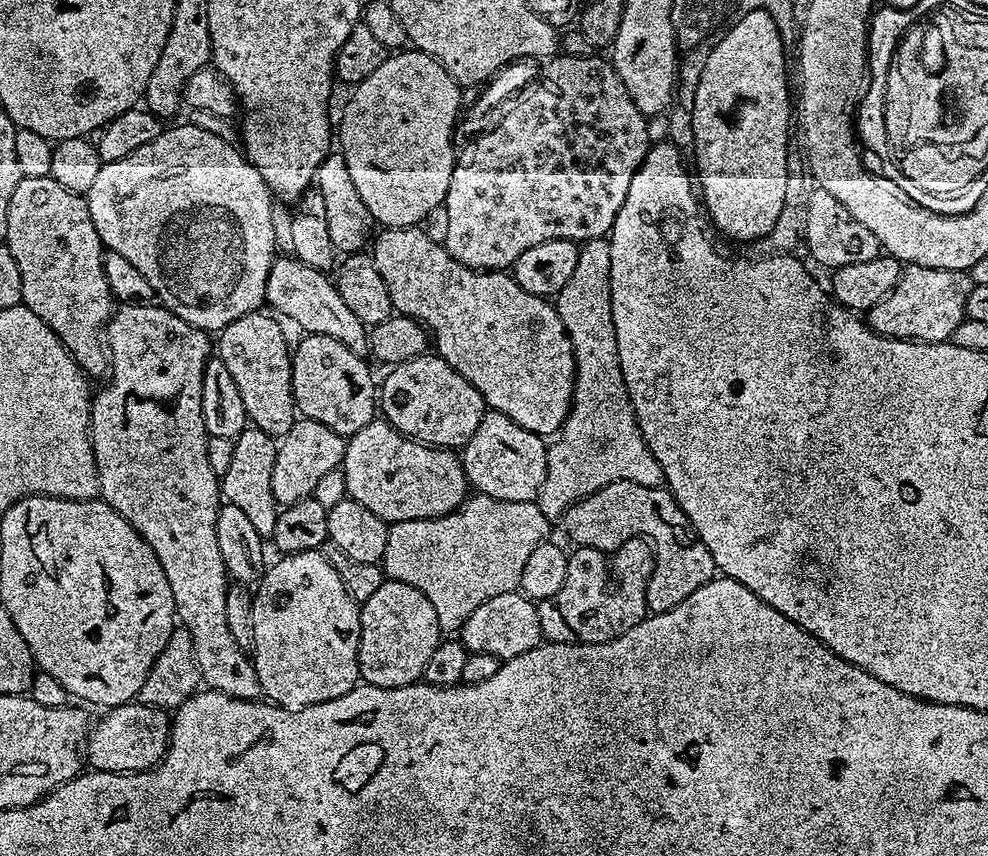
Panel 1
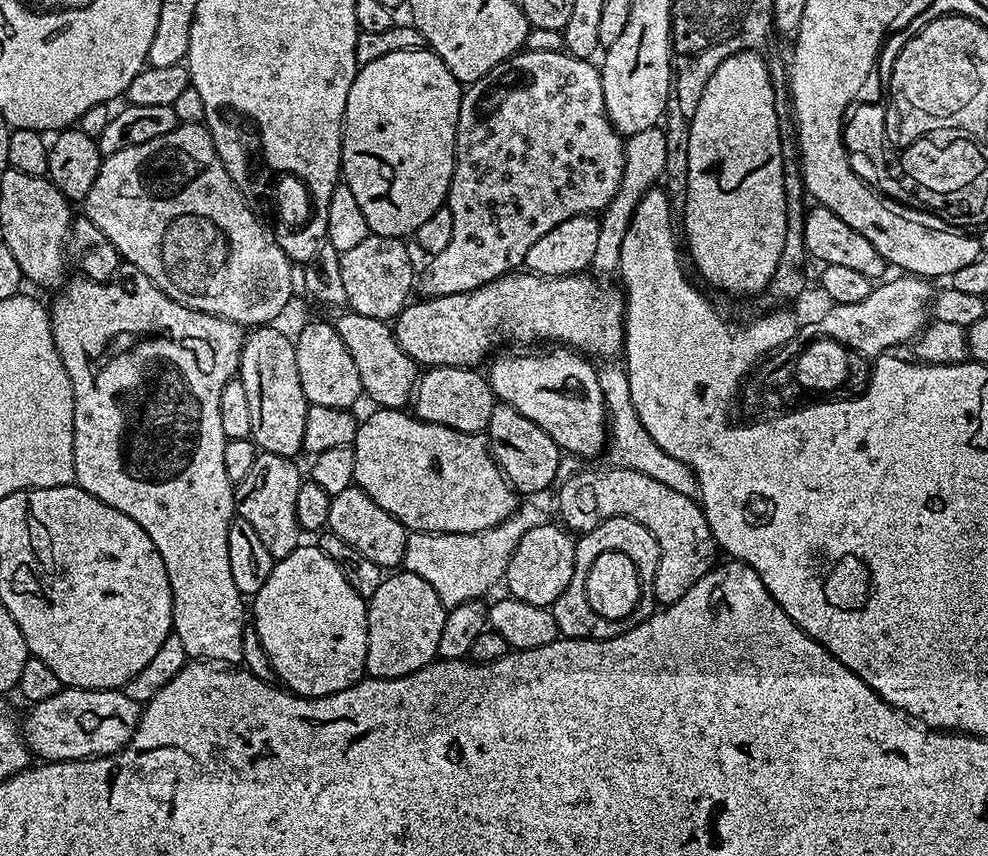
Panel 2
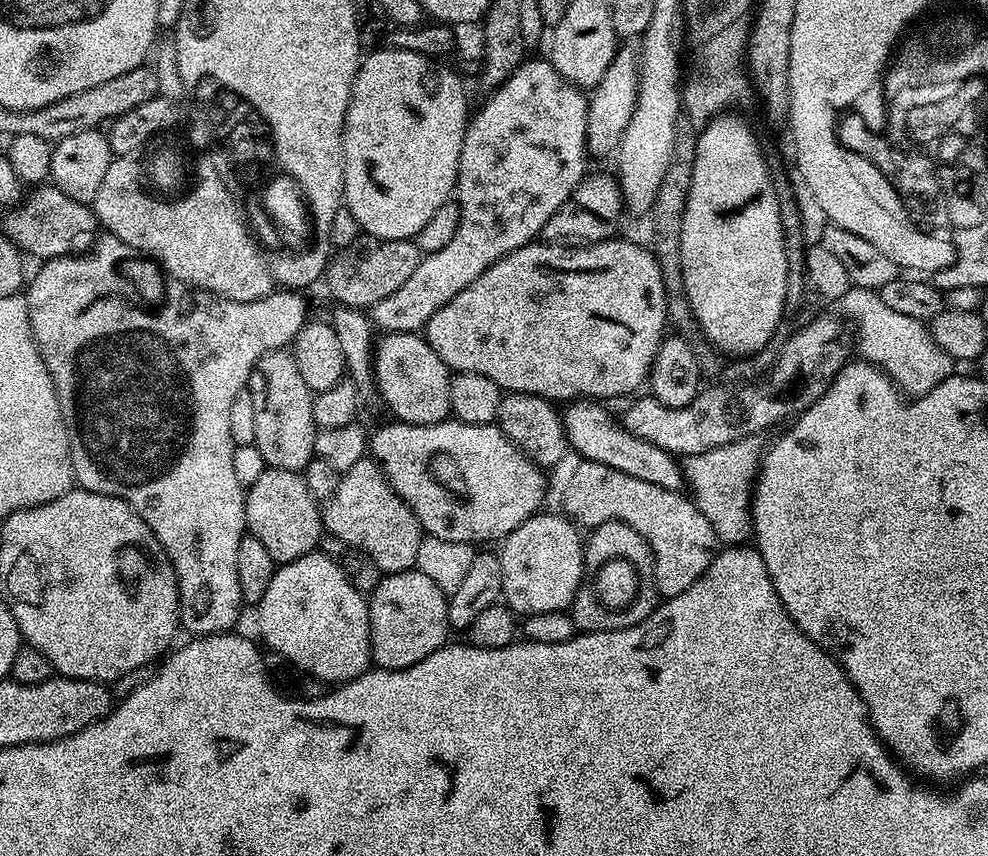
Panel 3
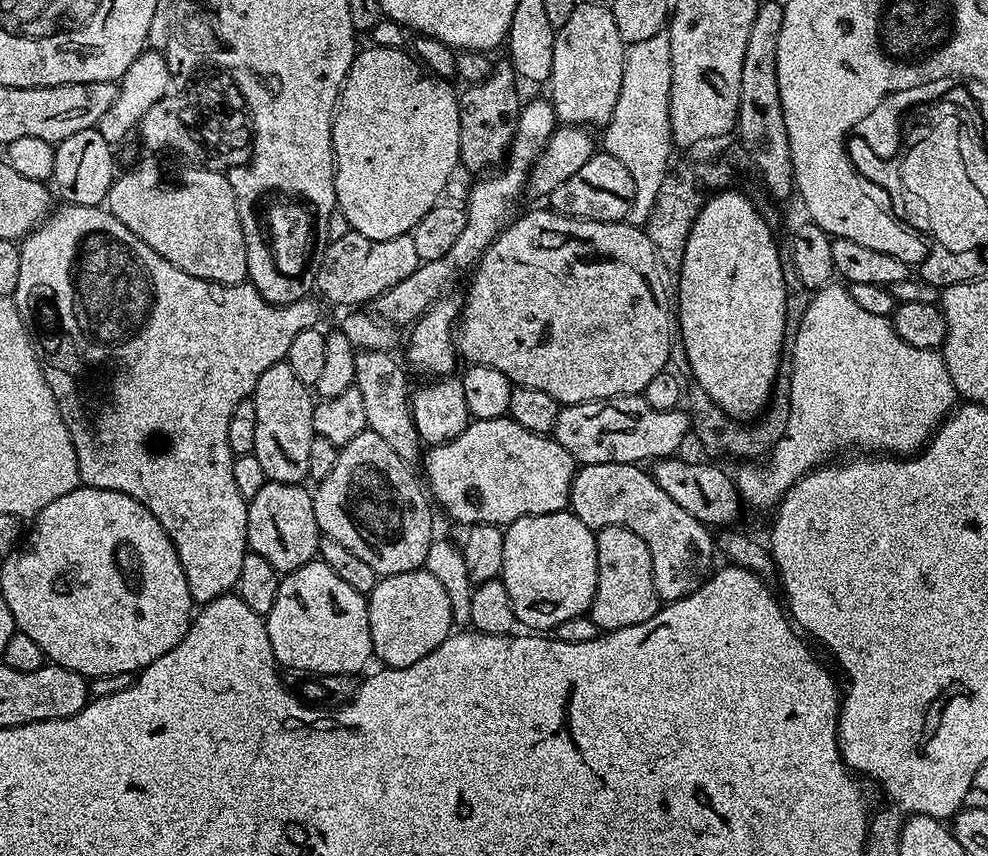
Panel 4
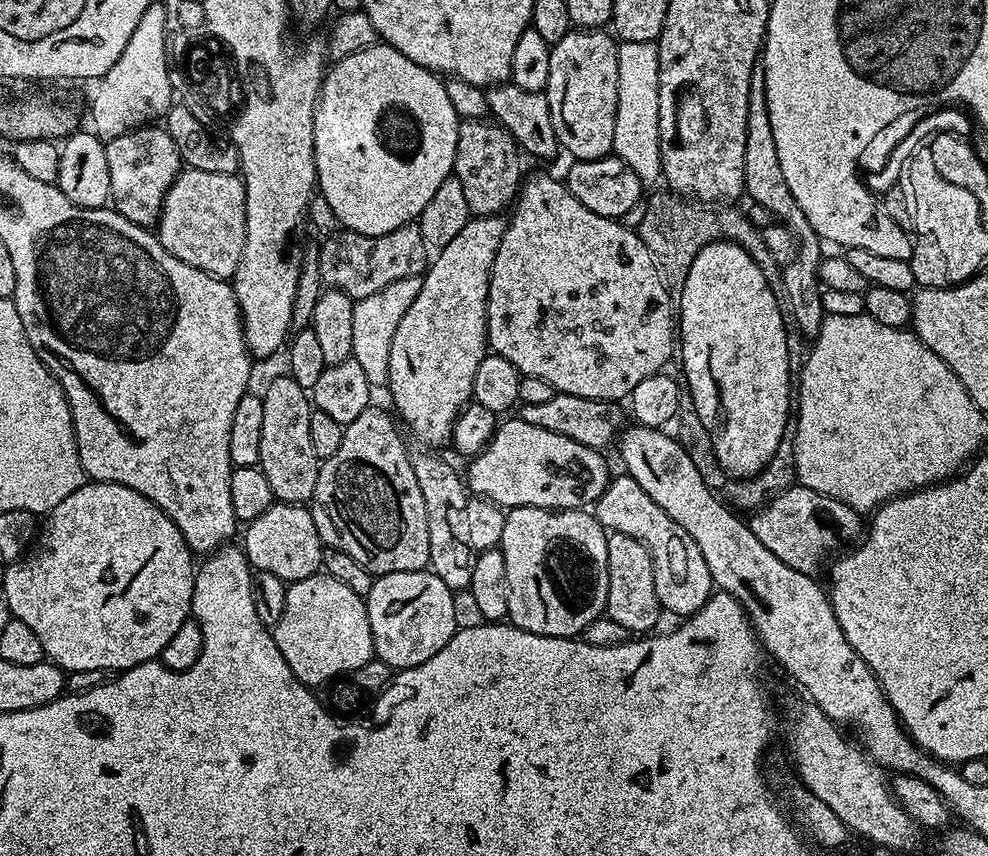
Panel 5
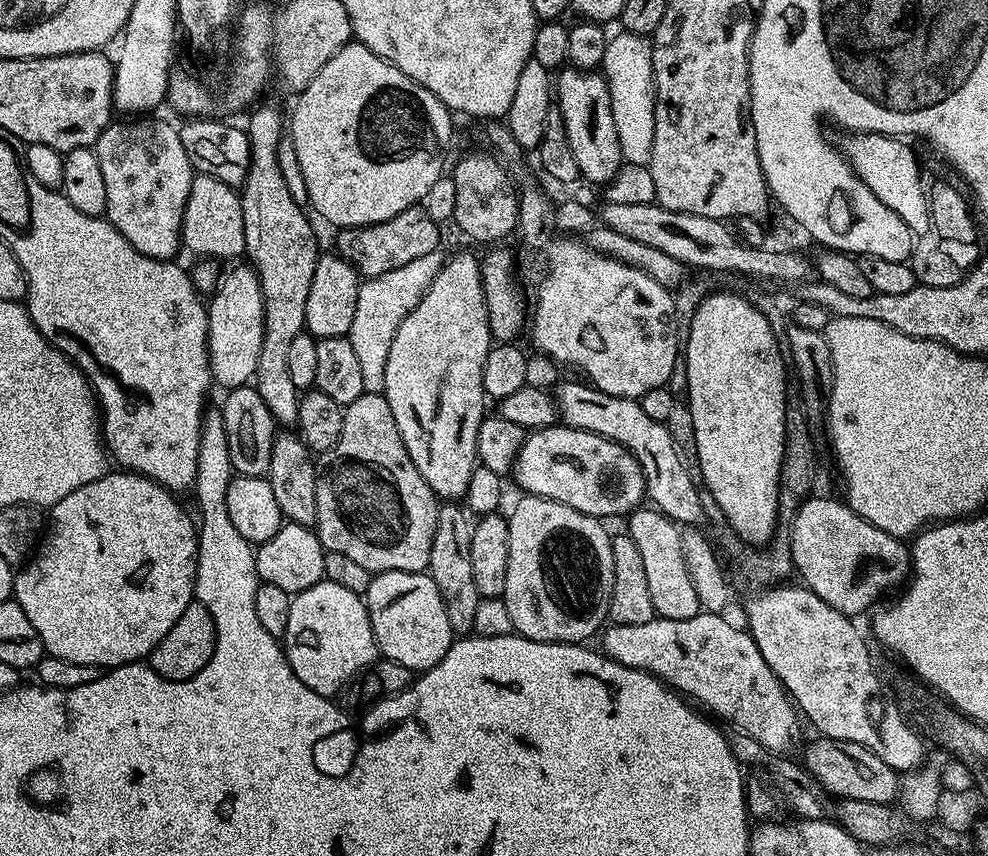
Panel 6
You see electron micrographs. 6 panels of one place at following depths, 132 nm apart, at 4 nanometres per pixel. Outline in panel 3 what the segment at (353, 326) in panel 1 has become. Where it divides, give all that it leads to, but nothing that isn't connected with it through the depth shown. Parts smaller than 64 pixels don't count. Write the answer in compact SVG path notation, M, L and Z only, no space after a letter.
M386 332L375 341L372 357L372 376L376 380L376 391L379 399L393 412L395 419L402 424L437 424L449 419L452 407L450 406L450 382L453 373L434 354L420 332Z

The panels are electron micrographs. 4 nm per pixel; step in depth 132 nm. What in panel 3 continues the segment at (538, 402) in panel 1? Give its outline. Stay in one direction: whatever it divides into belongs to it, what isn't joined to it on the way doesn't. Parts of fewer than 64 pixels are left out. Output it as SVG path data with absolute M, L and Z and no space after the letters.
M581 398L571 401L565 408L568 409L563 409L562 415L568 435L568 447L573 453L577 452L577 457L593 460L614 470L622 470L622 474L630 474L630 478L639 478L653 486L662 486L662 490L678 492L685 487L683 471L672 453L630 434L617 421L615 424L608 417L608 412L604 409L607 407L603 403Z

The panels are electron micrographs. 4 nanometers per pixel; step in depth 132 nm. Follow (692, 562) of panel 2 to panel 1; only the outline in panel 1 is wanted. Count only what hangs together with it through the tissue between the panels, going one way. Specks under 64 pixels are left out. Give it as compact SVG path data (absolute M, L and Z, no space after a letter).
M625 480L610 482L610 486L602 486L602 490L570 505L563 514L563 524L573 545L597 548L605 554L615 552L624 540L635 536L643 536L652 545L656 561L646 590L646 602L652 614L686 602L694 590L706 586L718 572L714 558L710 558L710 550L706 550L702 538L667 487L638 486L638 482Z

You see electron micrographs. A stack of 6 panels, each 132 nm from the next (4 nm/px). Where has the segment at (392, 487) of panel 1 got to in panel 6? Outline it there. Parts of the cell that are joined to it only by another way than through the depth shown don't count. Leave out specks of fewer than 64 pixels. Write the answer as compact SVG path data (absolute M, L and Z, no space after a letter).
M553 426L529 431L516 459L514 477L521 493L562 502L587 516L627 517L645 503L642 466L618 442L581 428Z

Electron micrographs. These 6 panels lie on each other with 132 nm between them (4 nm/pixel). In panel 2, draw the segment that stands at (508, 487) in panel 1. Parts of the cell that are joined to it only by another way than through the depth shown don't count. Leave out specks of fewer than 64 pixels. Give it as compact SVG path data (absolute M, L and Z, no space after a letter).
M497 402L494 414L490 414L490 422L486 429L488 448L496 464L504 472L508 483L516 489L517 493L544 492L552 483L557 483L560 476L560 462L562 453L554 438L542 430L526 414L518 414L514 406Z

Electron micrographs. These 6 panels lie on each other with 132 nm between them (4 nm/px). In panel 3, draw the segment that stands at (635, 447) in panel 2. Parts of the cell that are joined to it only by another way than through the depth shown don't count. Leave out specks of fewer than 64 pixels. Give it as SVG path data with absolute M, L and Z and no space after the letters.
M757 434L755 436L747 436L741 440L735 440L730 442L726 446L718 446L714 450L706 450L701 456L685 456L682 460L682 471L684 474L684 479L686 481L687 487L690 489L692 487L692 492L690 491L691 499L695 500L696 504L702 510L702 514L706 514L706 522L710 522L710 526L714 526L714 534L716 535L717 541L724 546L744 546L753 539L754 529L752 527L752 497L754 495L754 485L756 482L757 475L760 471L760 465L762 463L762 457L766 451L766 440L763 435Z

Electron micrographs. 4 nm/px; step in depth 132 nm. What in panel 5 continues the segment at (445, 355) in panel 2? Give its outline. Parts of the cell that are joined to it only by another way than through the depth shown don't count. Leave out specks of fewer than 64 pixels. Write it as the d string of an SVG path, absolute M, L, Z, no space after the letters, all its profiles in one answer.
M532 176L523 181L522 187L514 201L510 212L508 229L502 238L502 246L498 246L498 254L494 258L494 266L490 274L488 287L488 347L495 355L506 358L517 368L521 376L542 378L542 382L550 382L557 392L574 394L578 398L623 401L632 393L634 386L642 382L642 378L650 378L661 371L664 363L674 356L674 296L668 293L664 285L661 269L642 242L639 231L630 229L619 219L602 214L594 214L594 210L586 210L574 194L570 194L567 183L563 179L555 180L552 176Z

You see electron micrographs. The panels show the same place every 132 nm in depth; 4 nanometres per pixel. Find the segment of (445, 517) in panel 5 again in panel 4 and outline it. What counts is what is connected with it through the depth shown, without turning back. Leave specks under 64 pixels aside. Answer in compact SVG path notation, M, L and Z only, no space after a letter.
M378 349L357 351L354 386L362 393L362 403L366 409L366 422L368 423L367 431L382 434L382 438L394 449L394 454L398 454L398 458L416 462L422 456L422 441L412 417L410 387L408 388L409 373L405 365L403 363L400 365L391 354L391 351Z

